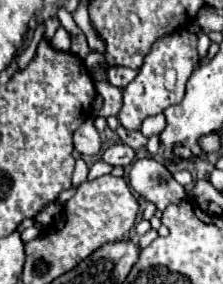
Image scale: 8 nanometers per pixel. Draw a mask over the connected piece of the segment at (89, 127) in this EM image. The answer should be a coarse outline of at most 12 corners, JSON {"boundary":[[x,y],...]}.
{"boundary":[[86,119],[74,133],[74,149],[82,155],[100,151],[94,121]]}

